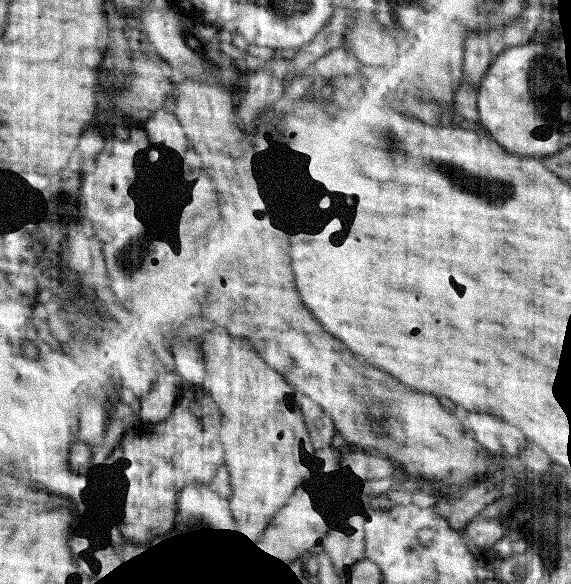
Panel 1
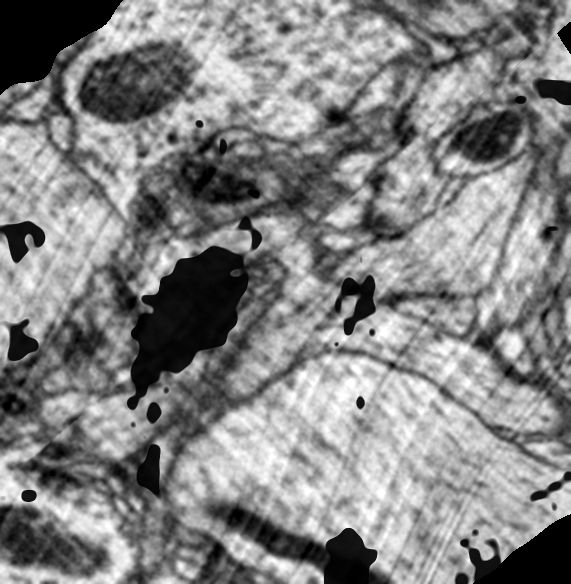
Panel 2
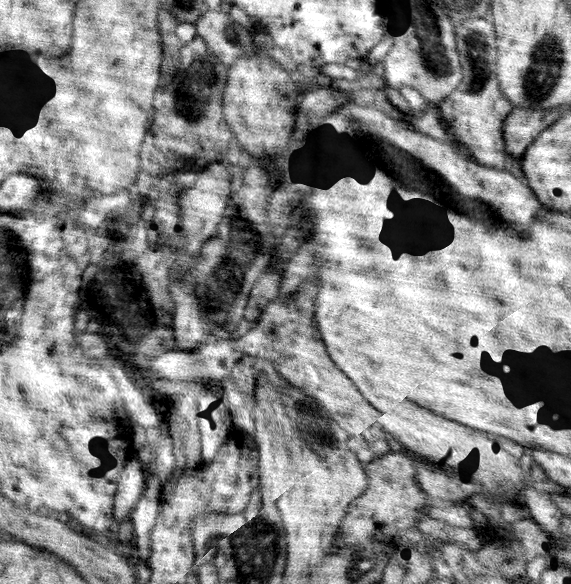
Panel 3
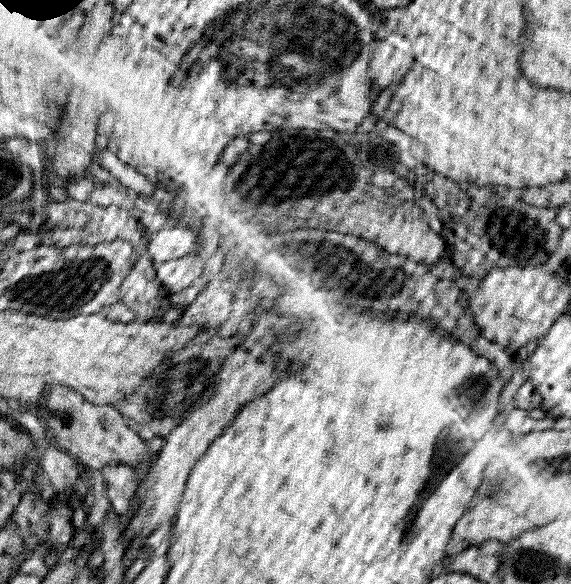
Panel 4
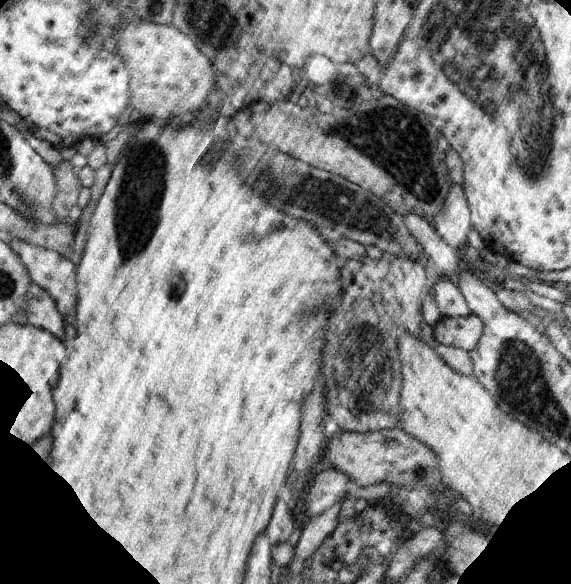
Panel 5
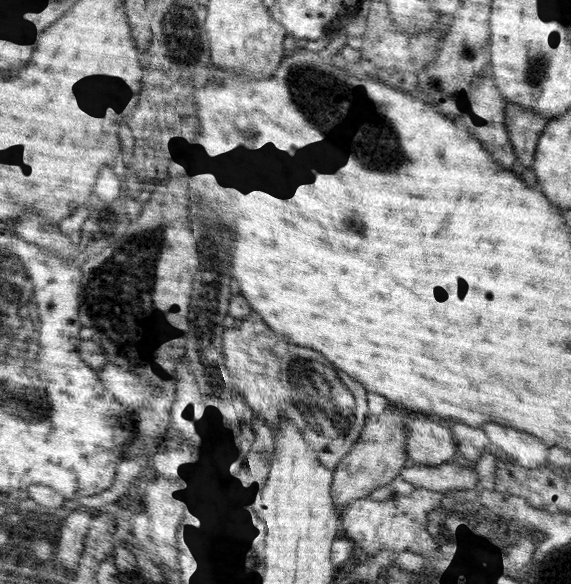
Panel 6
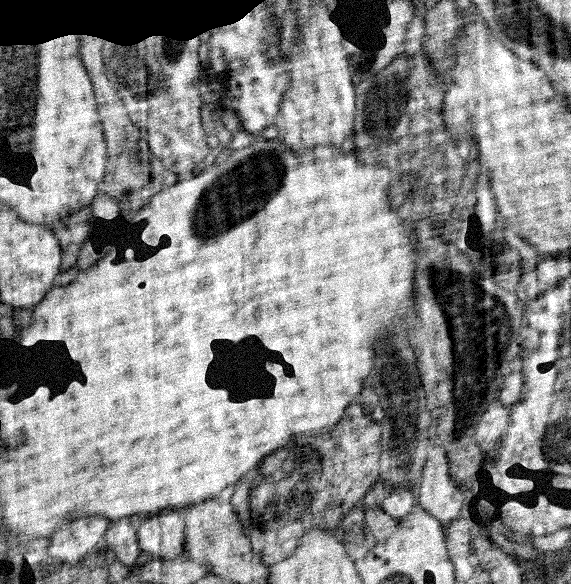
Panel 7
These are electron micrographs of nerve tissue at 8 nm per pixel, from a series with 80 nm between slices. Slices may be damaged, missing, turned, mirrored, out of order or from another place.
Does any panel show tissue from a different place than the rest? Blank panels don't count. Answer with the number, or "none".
none

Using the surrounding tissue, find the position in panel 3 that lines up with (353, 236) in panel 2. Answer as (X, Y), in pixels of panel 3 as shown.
(235, 406)

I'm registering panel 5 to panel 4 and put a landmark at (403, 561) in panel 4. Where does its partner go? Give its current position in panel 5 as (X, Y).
(81, 385)

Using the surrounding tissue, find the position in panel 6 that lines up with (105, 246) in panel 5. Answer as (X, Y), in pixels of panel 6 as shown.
(420, 132)

